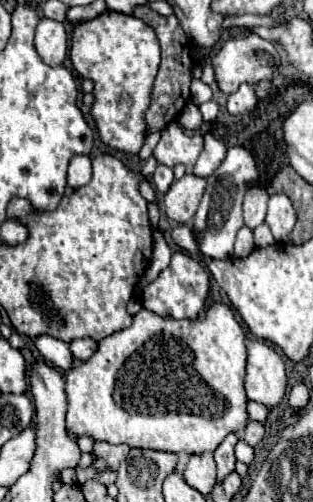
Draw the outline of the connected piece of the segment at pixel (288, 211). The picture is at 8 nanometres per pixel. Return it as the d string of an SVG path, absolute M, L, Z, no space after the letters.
M277 193L277 195L269 197L265 223L269 225L269 229L277 241L287 239L287 235L291 233L291 229L295 225L295 209L287 195Z

